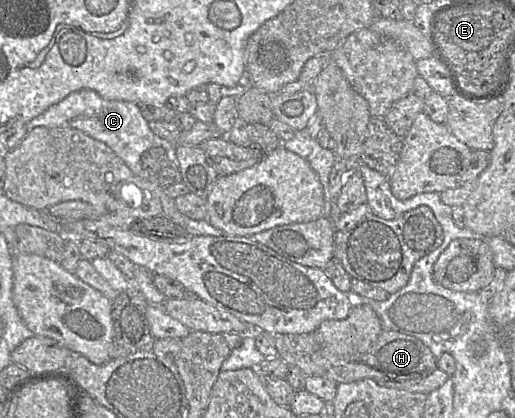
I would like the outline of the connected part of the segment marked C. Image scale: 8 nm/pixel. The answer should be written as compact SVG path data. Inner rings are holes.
M82 89L69 94L58 103L50 106L44 112L27 123L28 129L36 127L70 127L75 128L90 137L104 142L137 176L149 178L141 162L142 154L159 143L152 132L149 122L142 116L141 107L133 102L108 100L90 89Z

